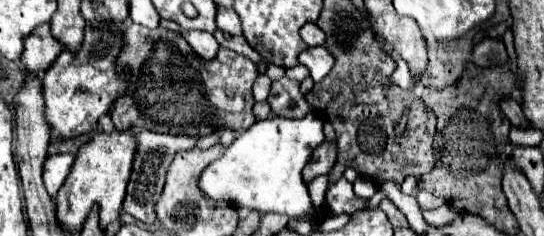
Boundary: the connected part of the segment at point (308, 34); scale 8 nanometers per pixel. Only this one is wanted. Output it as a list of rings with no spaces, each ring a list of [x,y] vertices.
[[[306,24],[300,30],[300,34],[308,46],[322,46],[324,44],[324,32],[320,32],[320,28],[316,24]]]

